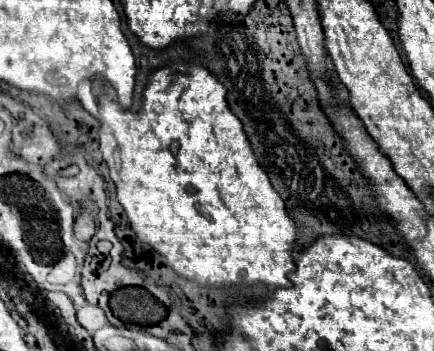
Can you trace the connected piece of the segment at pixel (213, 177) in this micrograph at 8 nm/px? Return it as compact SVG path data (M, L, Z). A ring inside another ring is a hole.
M174 66L174 68L162 68L156 70L150 80L148 86L144 90L144 98L142 98L142 108L140 112L132 112L132 110L124 110L118 106L116 98L110 94L102 94L98 98L98 106L100 106L100 152L110 168L110 178L116 184L116 196L118 202L122 204L122 208L128 214L130 226L134 230L134 234L138 236L140 242L152 246L158 254L162 254L168 264L172 266L172 270L188 280L194 280L198 284L212 284L212 286L236 286L236 284L266 284L272 288L288 288L292 286L288 280L288 274L296 268L294 258L292 258L292 246L296 240L296 224L290 216L290 212L286 210L284 200L276 194L276 190L272 188L266 172L258 166L256 156L252 154L250 142L244 136L242 130L242 122L232 114L228 102L226 102L226 88L218 82L216 76L212 76L212 72L208 72L202 66L188 66L190 72L194 74L174 74L174 70L184 72L186 66Z

